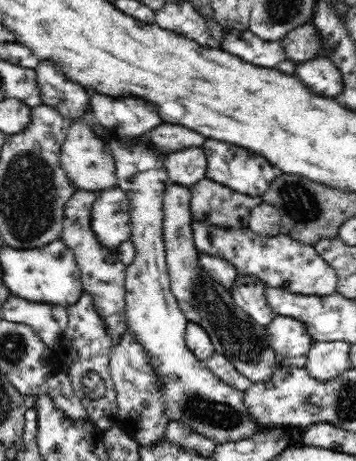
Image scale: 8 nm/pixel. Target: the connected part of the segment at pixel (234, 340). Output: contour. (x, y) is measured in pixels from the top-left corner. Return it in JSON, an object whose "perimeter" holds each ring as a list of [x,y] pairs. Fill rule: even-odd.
{"perimeter":[[[170,182],[162,196],[164,214],[164,246],[170,286],[187,322],[195,322],[211,337],[214,352],[228,358],[235,369],[249,377],[252,383],[267,382],[281,366],[276,352],[266,341],[266,327],[257,324],[245,311],[235,304],[229,290],[213,280],[211,275],[200,268],[200,251],[194,242],[190,207],[189,187]]]}

